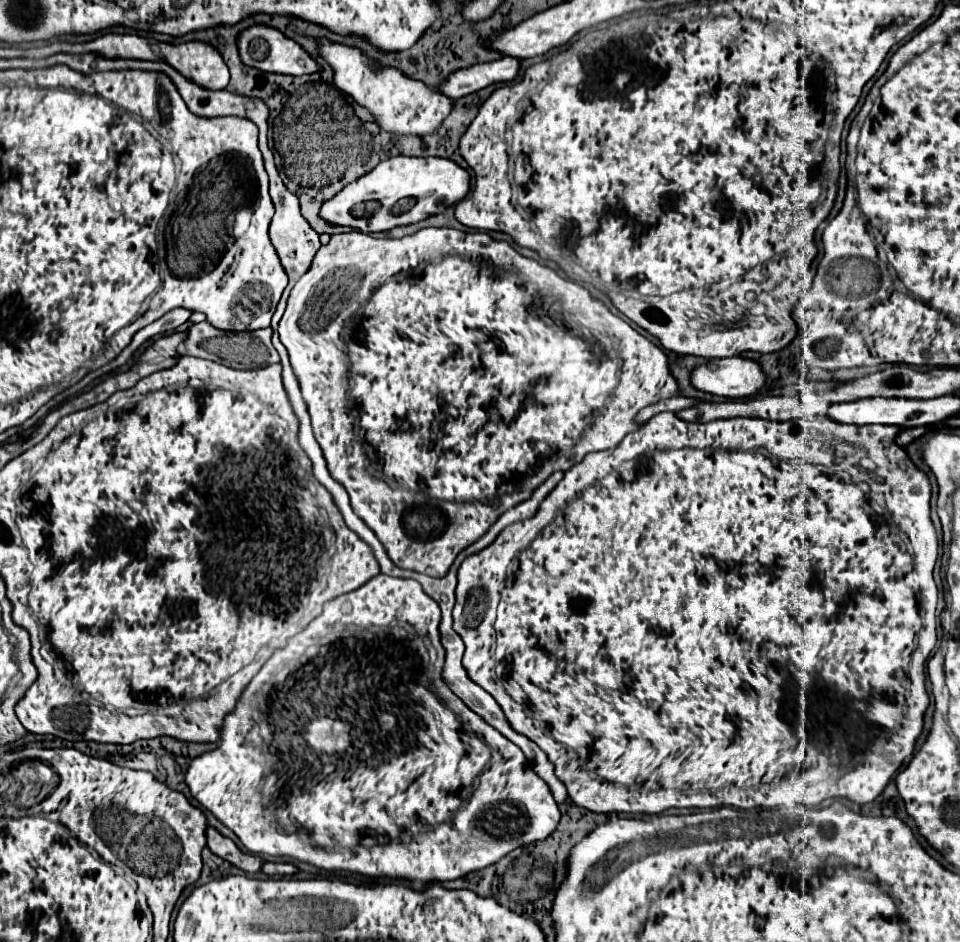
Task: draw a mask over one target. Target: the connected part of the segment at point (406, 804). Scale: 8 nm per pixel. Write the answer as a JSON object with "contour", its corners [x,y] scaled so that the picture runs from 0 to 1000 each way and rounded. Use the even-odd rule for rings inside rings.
{"contour":[[[394,609],[394,611],[390,611],[390,614],[385,614],[385,616],[383,616],[383,618],[381,618],[381,620],[379,620],[379,622],[375,622],[375,624],[371,624],[371,626],[367,626],[367,628],[363,628],[363,631],[356,631],[356,633],[352,633],[352,635],[348,635],[348,637],[344,637],[344,638],[343,638],[343,639],[341,639],[341,640],[340,640],[340,641],[339,641],[339,642],[338,642],[338,645],[336,645],[336,651],[335,651],[335,652],[334,652],[334,653],[332,653],[332,654],[331,654],[331,655],[330,655],[330,656],[328,656],[328,657],[327,657],[327,658],[326,658],[326,659],[325,659],[325,660],[324,660],[324,661],[323,661],[323,662],[322,662],[322,663],[321,663],[321,665],[320,665],[320,666],[319,666],[319,667],[318,667],[318,668],[317,668],[317,669],[316,669],[316,670],[315,670],[315,671],[313,671],[313,672],[311,672],[311,673],[309,673],[309,674],[308,674],[308,675],[306,675],[306,676],[304,676],[304,677],[303,677],[303,678],[302,678],[302,679],[301,679],[301,682],[300,682],[300,684],[299,684],[299,685],[298,685],[298,686],[297,686],[297,687],[296,687],[296,688],[294,688],[294,689],[290,689],[290,690],[288,690],[288,691],[286,691],[286,693],[285,693],[285,694],[284,694],[284,696],[283,696],[283,697],[282,697],[282,699],[281,699],[281,700],[280,700],[280,701],[279,701],[279,703],[277,703],[277,704],[276,704],[276,705],[275,705],[275,707],[274,707],[274,708],[273,708],[273,710],[272,710],[272,711],[271,711],[271,713],[269,713],[269,714],[268,714],[268,715],[267,715],[267,717],[266,717],[266,718],[265,718],[265,720],[264,720],[264,721],[263,721],[263,723],[261,723],[261,724],[260,724],[260,725],[259,725],[259,726],[258,726],[258,728],[256,728],[256,732],[254,732],[254,735],[252,735],[252,737],[251,737],[251,739],[250,739],[250,741],[248,741],[248,747],[246,747],[246,752],[244,752],[244,754],[242,754],[242,756],[240,756],[240,758],[235,758],[235,762],[233,762],[233,769],[231,769],[231,771],[229,771],[229,786],[227,786],[227,792],[225,792],[225,794],[223,794],[223,796],[217,796],[217,798],[213,798],[213,800],[208,800],[208,803],[204,803],[204,805],[202,805],[202,807],[200,807],[200,809],[198,809],[198,813],[196,813],[196,817],[194,817],[194,832],[196,832],[196,837],[198,837],[198,841],[200,841],[200,845],[202,845],[202,847],[204,847],[204,849],[206,849],[206,851],[208,851],[208,854],[210,854],[210,856],[213,856],[213,858],[215,858],[215,860],[219,860],[219,862],[221,862],[221,864],[223,864],[223,866],[225,866],[225,868],[227,868],[227,870],[229,870],[229,873],[231,873],[231,875],[233,875],[233,877],[238,877],[238,879],[240,879],[240,881],[242,881],[242,883],[244,883],[244,885],[246,885],[246,887],[248,887],[248,890],[250,890],[250,894],[252,894],[252,896],[254,896],[254,898],[256,898],[256,900],[258,900],[258,902],[260,902],[260,904],[265,904],[265,907],[281,907],[281,909],[298,909],[298,911],[304,911],[304,913],[313,913],[313,915],[319,915],[319,917],[325,917],[325,919],[329,919],[329,921],[335,921],[335,924],[365,924],[365,926],[373,926],[373,928],[379,928],[379,930],[388,930],[388,932],[394,932],[394,930],[400,930],[400,932],[421,932],[421,934],[427,934],[427,936],[435,936],[435,938],[446,938],[446,936],[463,936],[463,934],[475,934],[475,932],[479,932],[479,930],[485,930],[485,928],[490,928],[490,926],[496,926],[496,924],[502,924],[502,921],[506,921],[506,919],[510,919],[510,917],[517,917],[517,915],[519,915],[519,913],[521,913],[521,911],[525,911],[525,909],[527,909],[527,907],[531,907],[531,904],[533,904],[533,902],[538,902],[538,900],[542,900],[542,898],[546,898],[546,896],[552,896],[552,894],[558,894],[558,892],[567,892],[567,890],[571,890],[571,887],[573,887],[573,885],[575,885],[575,883],[577,883],[577,881],[579,881],[579,877],[581,877],[581,873],[583,873],[583,866],[585,866],[585,864],[583,864],[583,858],[581,858],[581,851],[579,851],[579,849],[577,849],[577,845],[575,845],[575,841],[573,841],[573,837],[571,837],[571,834],[569,834],[569,830],[567,830],[567,828],[565,828],[565,826],[560,826],[560,822],[556,822],[556,817],[552,817],[552,811],[550,811],[550,807],[548,807],[548,803],[546,803],[546,800],[544,800],[544,796],[542,796],[542,794],[540,794],[540,792],[531,792],[531,790],[529,790],[529,788],[527,788],[527,790],[525,790],[525,788],[523,788],[523,792],[521,792],[521,794],[525,794],[525,796],[521,796],[521,798],[523,798],[523,807],[521,807],[521,809],[515,809],[515,813],[510,813],[510,809],[513,809],[513,794],[510,794],[510,792],[508,792],[508,790],[515,790],[515,788],[517,788],[517,781],[515,781],[515,777],[508,777],[508,775],[510,775],[510,771],[506,771],[506,773],[504,773],[504,779],[502,779],[502,783],[504,783],[504,786],[502,786],[502,783],[500,783],[500,781],[498,781],[498,779],[500,779],[500,760],[498,760],[498,758],[494,758],[494,756],[492,756],[492,754],[490,754],[490,752],[485,752],[485,749],[483,749],[483,745],[482,745],[482,744],[481,744],[481,743],[480,743],[480,742],[479,742],[479,741],[477,741],[477,740],[476,740],[476,739],[475,739],[475,738],[474,738],[474,737],[473,737],[473,736],[472,736],[472,735],[471,735],[471,734],[470,734],[470,732],[469,732],[469,731],[468,731],[468,729],[467,729],[467,728],[466,728],[466,727],[465,727],[465,725],[464,725],[464,724],[463,724],[463,723],[461,723],[461,721],[460,721],[460,718],[459,718],[459,715],[460,715],[460,711],[461,711],[461,706],[463,706],[463,701],[460,701],[460,699],[458,699],[458,694],[456,694],[456,701],[455,701],[455,703],[454,703],[454,704],[453,704],[453,707],[452,707],[452,712],[451,712],[451,713],[450,713],[450,714],[448,714],[448,710],[447,710],[447,709],[446,709],[446,710],[445,710],[445,711],[444,711],[444,714],[445,714],[445,715],[446,715],[446,719],[447,719],[447,720],[448,720],[448,721],[449,721],[449,722],[446,722],[446,720],[442,720],[442,713],[440,713],[440,699],[438,699],[438,690],[446,690],[446,688],[444,688],[444,684],[442,684],[442,675],[438,675],[438,673],[433,673],[433,671],[431,671],[431,667],[433,667],[433,669],[435,669],[435,671],[442,671],[442,665],[444,665],[444,671],[446,671],[446,675],[448,675],[448,679],[450,679],[450,684],[452,684],[452,687],[453,687],[453,689],[454,689],[454,688],[456,688],[456,686],[460,686],[460,684],[459,684],[459,682],[458,682],[458,669],[456,669],[456,665],[458,665],[458,658],[460,658],[460,652],[458,652],[458,645],[456,645],[456,639],[454,639],[454,637],[452,637],[452,635],[448,635],[448,633],[446,633],[446,631],[444,631],[444,628],[442,628],[442,626],[440,626],[440,622],[438,622],[438,620],[435,620],[435,618],[433,618],[433,616],[421,616],[421,614],[408,614],[408,611],[402,611],[402,609]],[[458,722],[460,722],[460,724],[463,724],[463,728],[458,728],[458,726],[456,726],[456,724],[458,724]],[[463,745],[465,745],[465,747],[467,747],[467,749],[469,749],[469,752],[471,752],[471,754],[473,754],[473,756],[475,756],[475,758],[477,758],[477,760],[479,760],[479,762],[481,762],[481,764],[483,764],[483,766],[485,766],[485,769],[488,769],[488,771],[490,771],[490,773],[492,773],[492,775],[494,775],[494,777],[498,777],[498,779],[494,779],[494,777],[492,777],[492,775],[490,775],[490,773],[488,773],[488,771],[485,771],[485,769],[483,769],[483,766],[481,766],[481,764],[479,764],[479,762],[477,762],[477,760],[475,760],[475,758],[473,758],[473,756],[471,756],[471,754],[469,754],[469,752],[467,752],[467,749],[465,749],[465,747],[463,747]]]}

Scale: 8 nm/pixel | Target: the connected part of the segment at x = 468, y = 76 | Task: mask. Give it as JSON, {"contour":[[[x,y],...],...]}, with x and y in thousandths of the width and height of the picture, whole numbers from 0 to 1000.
{"contour":[[[523,59],[521,64],[515,64],[515,66],[477,74],[477,79],[469,79],[469,83],[465,83],[465,87],[456,89],[456,96],[469,100],[469,104],[475,106],[475,104],[492,100],[496,96],[502,96],[510,89],[533,87],[540,81],[542,66],[544,66],[542,62]]]}

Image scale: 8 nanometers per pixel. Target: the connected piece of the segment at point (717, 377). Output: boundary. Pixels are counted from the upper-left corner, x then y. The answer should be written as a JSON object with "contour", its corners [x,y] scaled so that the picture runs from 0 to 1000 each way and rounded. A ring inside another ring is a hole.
{"contour":[[[750,380],[727,389],[721,395],[721,408],[738,418],[773,423],[788,418],[798,408],[798,395],[781,380]]]}

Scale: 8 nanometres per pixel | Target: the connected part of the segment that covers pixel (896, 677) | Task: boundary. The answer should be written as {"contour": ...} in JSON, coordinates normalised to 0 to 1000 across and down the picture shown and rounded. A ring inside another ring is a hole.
{"contour":[[[841,406],[841,407],[836,407],[836,408],[834,408],[834,407],[830,407],[830,408],[827,408],[827,409],[822,409],[822,410],[818,410],[818,411],[816,411],[816,412],[815,412],[815,415],[817,415],[817,417],[816,417],[816,418],[815,418],[815,419],[811,419],[811,420],[806,420],[806,419],[790,419],[790,420],[788,420],[788,421],[784,421],[784,423],[781,423],[781,424],[778,424],[778,425],[785,425],[785,423],[798,423],[798,420],[802,420],[802,439],[804,439],[804,442],[806,442],[806,439],[808,439],[808,431],[806,431],[806,429],[810,429],[810,423],[819,423],[819,420],[831,420],[831,423],[833,423],[833,425],[835,425],[835,427],[838,427],[838,429],[840,429],[840,439],[838,439],[838,442],[835,442],[835,439],[833,439],[833,444],[831,444],[831,446],[821,446],[821,448],[808,448],[808,446],[794,446],[794,444],[758,444],[758,446],[744,446],[744,448],[735,448],[735,450],[727,450],[727,448],[713,448],[713,446],[708,446],[708,444],[706,444],[706,442],[704,442],[704,439],[702,439],[702,437],[688,437],[688,439],[683,439],[683,442],[681,442],[681,444],[677,444],[677,446],[675,446],[675,448],[673,448],[673,450],[671,450],[671,452],[669,452],[669,454],[667,454],[667,456],[663,456],[663,459],[656,459],[656,461],[654,461],[654,463],[652,463],[652,465],[650,465],[650,467],[648,467],[648,473],[644,473],[644,476],[640,476],[640,478],[629,478],[629,480],[617,480],[617,482],[613,482],[613,484],[610,484],[610,490],[604,490],[604,493],[600,493],[600,495],[596,495],[596,497],[594,497],[594,499],[592,499],[592,501],[588,501],[588,507],[585,507],[585,510],[583,510],[583,514],[581,514],[581,516],[579,516],[579,518],[577,518],[577,520],[575,520],[575,524],[571,524],[571,529],[569,529],[569,531],[567,531],[567,533],[565,533],[565,535],[563,535],[563,539],[560,539],[560,544],[558,544],[558,548],[556,548],[556,550],[552,550],[552,552],[546,552],[546,554],[540,554],[540,556],[535,556],[535,558],[533,558],[533,561],[527,561],[527,563],[525,563],[525,565],[523,565],[523,567],[521,567],[521,571],[517,571],[517,573],[515,573],[515,575],[513,575],[513,577],[510,577],[510,580],[508,580],[508,582],[506,582],[506,584],[502,584],[502,586],[498,586],[498,588],[492,588],[492,590],[490,590],[490,592],[485,592],[485,594],[483,594],[483,597],[481,597],[481,601],[479,601],[479,605],[477,605],[477,622],[475,622],[475,643],[473,643],[473,650],[471,650],[471,654],[473,654],[473,669],[475,669],[475,671],[477,671],[477,673],[479,673],[479,677],[481,677],[481,679],[483,679],[483,684],[485,684],[485,692],[483,692],[483,701],[481,701],[481,705],[483,705],[483,707],[485,707],[485,713],[488,713],[488,715],[490,715],[490,720],[492,720],[492,722],[494,722],[494,724],[496,724],[496,726],[498,726],[498,728],[502,728],[502,730],[504,730],[504,732],[506,732],[506,735],[510,735],[510,737],[513,737],[513,739],[515,739],[515,741],[517,741],[517,745],[521,745],[521,749],[523,749],[523,754],[525,754],[525,756],[527,756],[527,762],[529,762],[529,766],[531,766],[531,769],[533,769],[533,773],[535,773],[535,775],[540,775],[540,777],[542,777],[542,779],[546,779],[546,781],[550,781],[550,783],[552,783],[552,786],[554,786],[554,788],[558,788],[558,790],[560,790],[560,792],[563,792],[563,794],[565,794],[565,796],[567,796],[567,798],[569,798],[569,800],[571,800],[571,807],[573,807],[573,809],[575,809],[575,811],[577,811],[577,817],[579,817],[579,824],[581,824],[581,826],[583,826],[583,828],[585,828],[585,830],[588,830],[588,832],[590,832],[590,837],[592,837],[592,843],[594,843],[594,847],[596,847],[596,851],[598,851],[598,854],[602,854],[602,856],[606,856],[606,858],[610,858],[610,860],[617,860],[617,862],[673,862],[673,864],[688,864],[688,862],[692,862],[692,860],[694,860],[694,858],[746,858],[746,856],[769,856],[769,858],[773,858],[773,860],[804,860],[804,862],[806,862],[806,864],[802,864],[802,866],[804,866],[804,870],[802,870],[802,877],[806,877],[806,881],[808,881],[808,883],[804,883],[804,886],[805,886],[805,885],[807,885],[807,884],[810,884],[810,886],[813,886],[813,885],[818,885],[818,886],[819,886],[819,889],[825,889],[825,881],[834,881],[834,878],[839,878],[839,877],[841,877],[841,876],[843,876],[843,875],[844,875],[844,874],[846,874],[846,873],[848,873],[848,872],[851,872],[851,873],[853,873],[853,872],[855,872],[855,866],[844,866],[844,860],[854,860],[854,858],[858,858],[858,857],[856,857],[856,852],[858,852],[858,854],[859,854],[859,857],[863,857],[863,856],[865,856],[865,855],[867,855],[867,854],[869,854],[869,852],[868,852],[868,849],[870,849],[870,850],[871,850],[871,849],[873,849],[873,850],[876,850],[876,849],[878,849],[878,848],[883,848],[883,849],[888,849],[888,851],[894,851],[894,854],[902,854],[902,851],[908,851],[908,849],[910,849],[910,847],[913,847],[913,845],[917,845],[917,843],[919,843],[919,841],[921,841],[921,837],[923,837],[923,834],[925,834],[925,830],[927,830],[927,828],[929,828],[929,824],[931,824],[931,822],[933,822],[933,817],[935,817],[935,815],[938,815],[938,811],[940,811],[940,809],[942,809],[942,805],[946,805],[946,803],[950,803],[950,798],[952,798],[952,794],[954,794],[954,786],[956,786],[956,781],[958,781],[958,779],[960,779],[960,771],[963,771],[963,766],[960,766],[960,762],[963,762],[963,754],[965,754],[965,752],[967,752],[967,747],[969,747],[969,741],[967,741],[967,735],[965,735],[965,714],[964,714],[964,707],[965,707],[965,703],[966,703],[966,701],[967,701],[967,699],[968,699],[968,695],[969,695],[969,693],[970,693],[970,692],[971,692],[971,690],[972,690],[972,689],[973,689],[973,687],[974,687],[974,685],[975,685],[975,683],[976,683],[976,670],[975,670],[975,666],[976,666],[976,665],[975,665],[975,663],[976,663],[976,662],[975,662],[975,659],[976,659],[976,655],[975,655],[975,652],[974,652],[974,649],[975,649],[975,643],[976,643],[976,640],[977,640],[977,631],[978,631],[978,628],[977,628],[977,624],[976,624],[976,621],[975,621],[975,619],[974,619],[974,617],[973,617],[973,614],[972,614],[972,605],[973,605],[973,599],[975,599],[975,588],[977,588],[977,571],[975,571],[975,561],[973,561],[973,556],[971,556],[971,552],[969,552],[969,527],[971,527],[971,516],[969,516],[969,510],[967,510],[967,503],[965,503],[965,501],[960,501],[960,499],[958,499],[958,497],[954,497],[954,493],[952,493],[952,490],[950,490],[950,488],[948,488],[948,484],[946,484],[946,482],[944,482],[944,478],[942,478],[942,476],[938,476],[938,473],[935,473],[935,471],[933,471],[933,469],[931,469],[931,463],[935,463],[935,461],[938,461],[938,456],[940,456],[940,454],[938,454],[938,452],[923,452],[923,450],[902,450],[902,452],[892,452],[892,450],[877,450],[877,448],[871,448],[871,446],[867,446],[867,444],[863,444],[863,442],[858,442],[858,441],[859,441],[859,439],[852,439],[852,427],[854,427],[854,426],[852,426],[852,425],[850,425],[850,424],[849,424],[849,423],[848,423],[848,421],[850,421],[850,416],[846,416],[846,411],[845,411],[845,409],[844,409],[844,406]],[[935,754],[944,754],[944,771],[940,771],[940,775],[935,775]],[[917,756],[931,756],[931,758],[929,758],[929,764],[925,764],[925,762],[919,762],[919,760],[917,760],[917,762],[915,762],[915,760],[913,760],[913,758],[917,758]],[[831,777],[850,777],[850,781],[860,781],[860,783],[858,783],[858,786],[856,786],[856,788],[858,788],[858,794],[854,794],[854,796],[852,796],[852,794],[850,794],[850,790],[844,790],[844,794],[842,794],[842,798],[835,798],[835,794],[833,794],[833,788],[835,788],[835,786],[833,786],[833,779],[831,779]]]}

